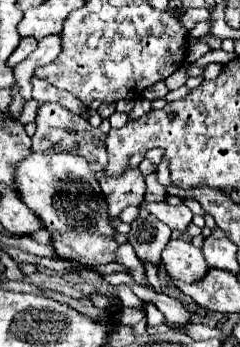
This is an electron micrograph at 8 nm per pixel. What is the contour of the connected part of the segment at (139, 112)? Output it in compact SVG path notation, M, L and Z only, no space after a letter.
M138 98L136 104L134 104L134 108L132 108L132 112L128 114L128 118L130 118L130 120L138 120L138 118L144 116L150 108L152 108L152 106L150 106L150 100L146 100L146 98Z

